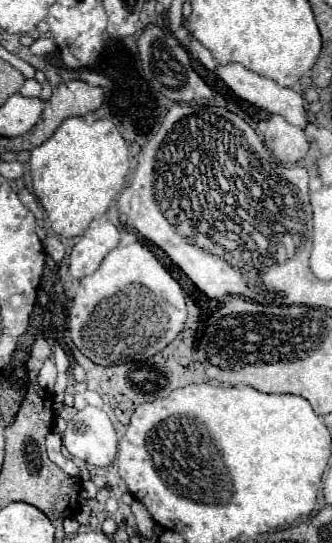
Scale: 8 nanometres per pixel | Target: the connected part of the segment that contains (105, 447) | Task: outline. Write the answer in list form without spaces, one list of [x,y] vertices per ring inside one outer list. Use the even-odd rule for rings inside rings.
[[[86,407],[68,421],[64,433],[66,449],[82,461],[108,467],[116,457],[116,431],[110,417],[96,407]]]

